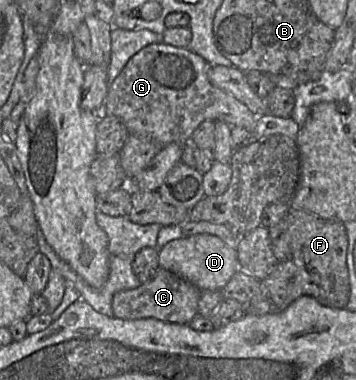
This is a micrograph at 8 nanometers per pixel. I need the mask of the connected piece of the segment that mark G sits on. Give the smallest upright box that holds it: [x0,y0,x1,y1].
[101,42,261,145]

